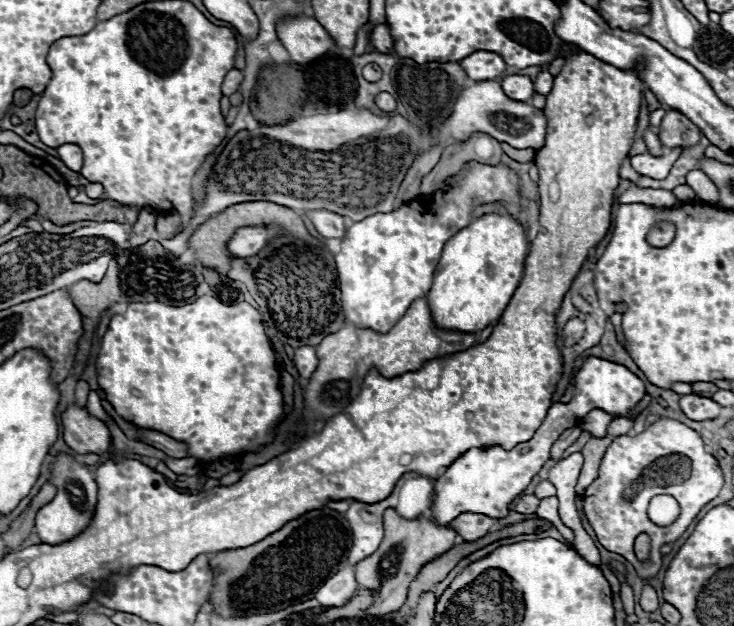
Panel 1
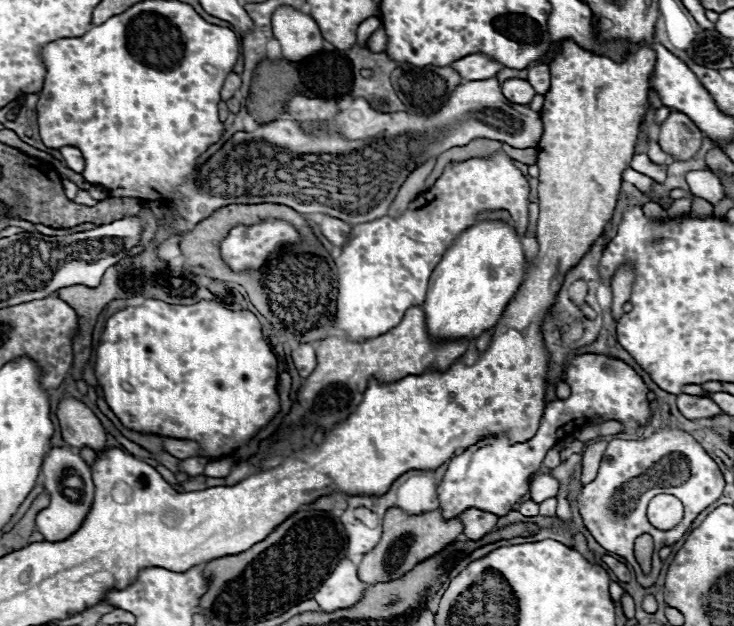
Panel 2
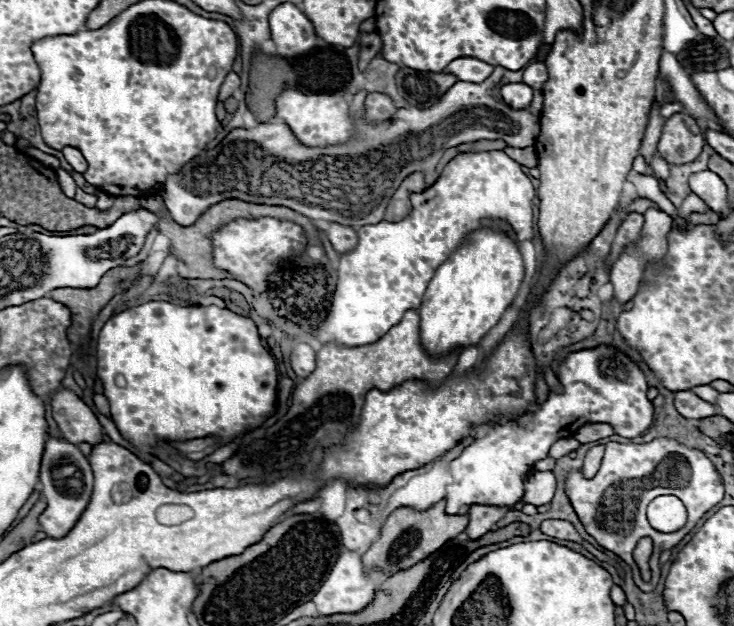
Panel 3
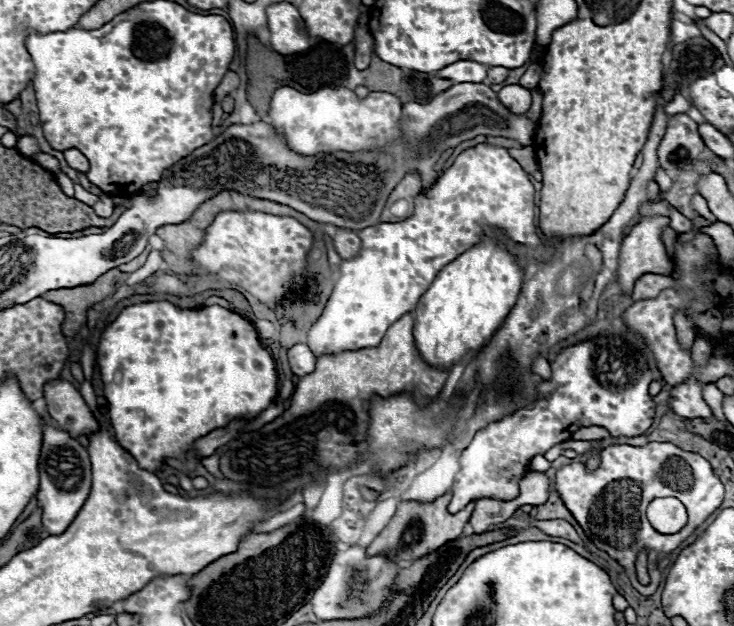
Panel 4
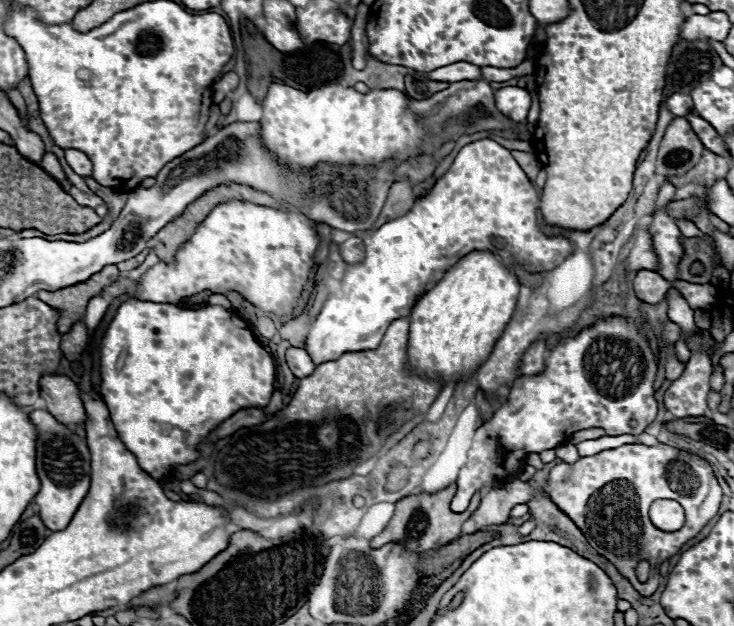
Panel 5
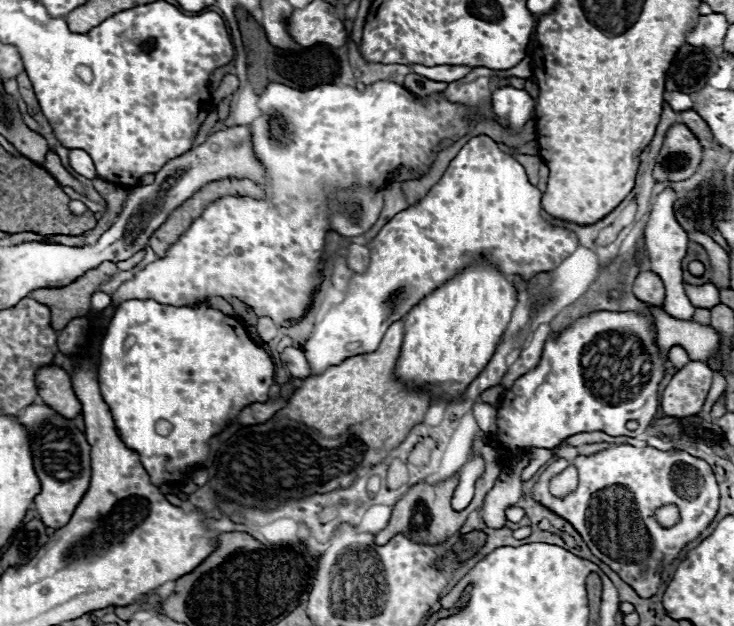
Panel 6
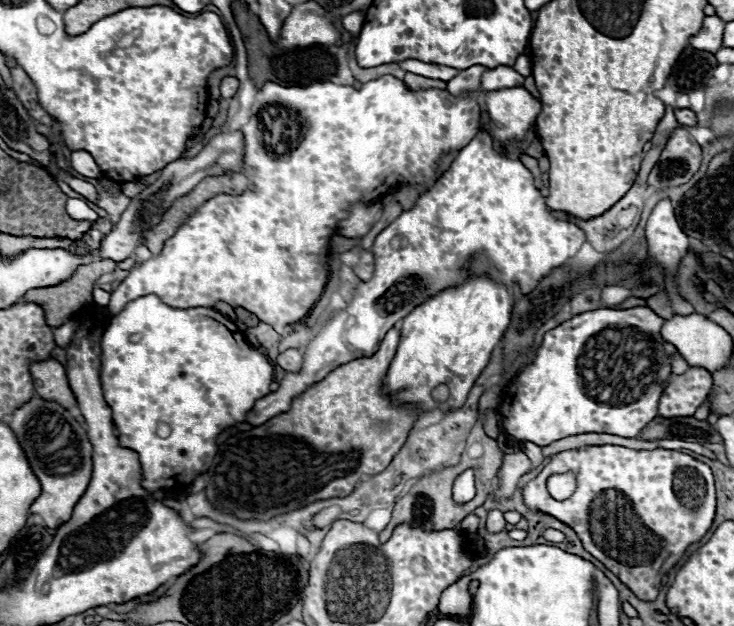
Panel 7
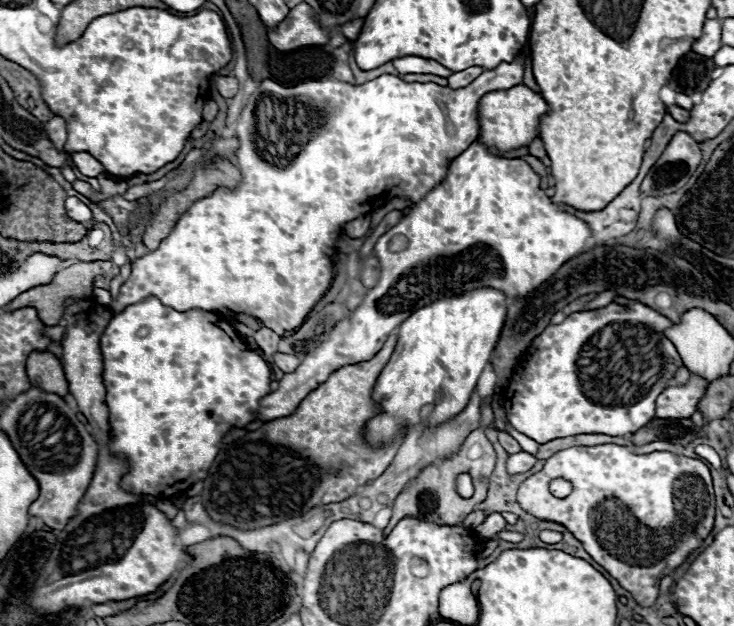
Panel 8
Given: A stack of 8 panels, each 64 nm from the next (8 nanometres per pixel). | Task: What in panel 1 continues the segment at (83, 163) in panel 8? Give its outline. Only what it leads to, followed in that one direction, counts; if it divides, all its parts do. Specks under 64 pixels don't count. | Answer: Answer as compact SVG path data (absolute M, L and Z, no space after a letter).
M62 144L58 148L58 154L70 170L74 170L74 172L82 170L82 150L76 144Z

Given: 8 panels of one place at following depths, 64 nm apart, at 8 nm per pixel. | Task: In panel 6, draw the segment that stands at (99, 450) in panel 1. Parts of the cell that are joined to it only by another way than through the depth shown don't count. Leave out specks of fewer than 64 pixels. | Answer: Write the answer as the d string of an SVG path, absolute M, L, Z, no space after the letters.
M56 364L38 368L36 386L38 386L40 398L50 408L56 408L56 412L60 412L62 416L74 418L76 414L80 414L80 410L82 410L80 402L78 402L76 394L72 392L70 376L64 368L60 368Z

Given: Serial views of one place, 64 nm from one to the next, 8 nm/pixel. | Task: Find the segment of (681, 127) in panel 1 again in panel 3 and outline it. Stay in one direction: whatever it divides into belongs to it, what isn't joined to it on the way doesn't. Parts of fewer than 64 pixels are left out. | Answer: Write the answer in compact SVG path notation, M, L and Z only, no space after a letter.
M684 112L674 114L666 120L662 138L658 142L658 154L670 164L680 166L698 158L704 148L704 134L696 120Z

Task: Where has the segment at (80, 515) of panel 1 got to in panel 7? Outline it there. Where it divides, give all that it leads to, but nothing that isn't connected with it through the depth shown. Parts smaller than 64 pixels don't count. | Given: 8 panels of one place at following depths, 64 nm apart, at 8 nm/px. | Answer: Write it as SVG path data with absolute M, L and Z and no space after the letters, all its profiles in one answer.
M34 394L28 402L16 408L8 418L6 424L16 434L32 472L42 484L42 494L30 506L32 514L40 514L48 528L60 528L72 516L72 508L86 492L90 476L92 476L92 444L88 440L86 430L80 422L60 406L58 402L44 400Z

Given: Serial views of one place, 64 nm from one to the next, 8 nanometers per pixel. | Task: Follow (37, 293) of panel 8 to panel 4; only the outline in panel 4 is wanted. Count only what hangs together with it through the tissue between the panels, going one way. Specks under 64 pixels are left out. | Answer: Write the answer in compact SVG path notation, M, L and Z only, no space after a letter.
M112 268L102 276L98 276L96 282L92 284L76 286L76 288L60 288L42 294L44 300L64 308L66 312L66 318L62 322L64 336L74 336L76 332L80 332L80 328L86 324L88 308L96 302L102 302L108 294L116 292L116 284L120 284L122 276L124 274L118 268Z

